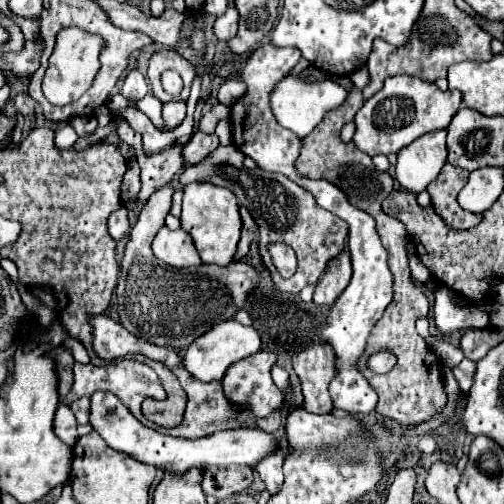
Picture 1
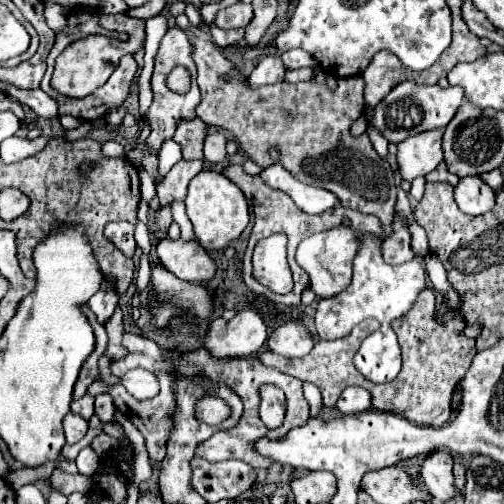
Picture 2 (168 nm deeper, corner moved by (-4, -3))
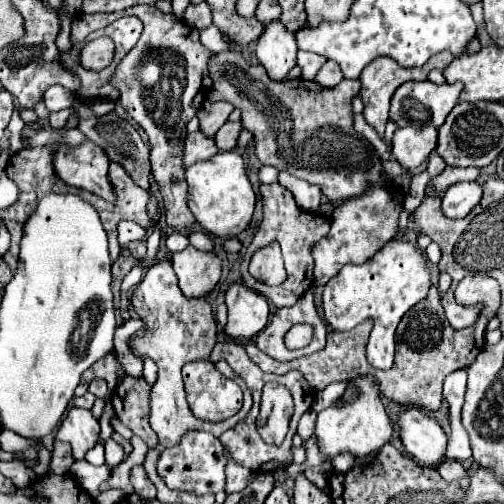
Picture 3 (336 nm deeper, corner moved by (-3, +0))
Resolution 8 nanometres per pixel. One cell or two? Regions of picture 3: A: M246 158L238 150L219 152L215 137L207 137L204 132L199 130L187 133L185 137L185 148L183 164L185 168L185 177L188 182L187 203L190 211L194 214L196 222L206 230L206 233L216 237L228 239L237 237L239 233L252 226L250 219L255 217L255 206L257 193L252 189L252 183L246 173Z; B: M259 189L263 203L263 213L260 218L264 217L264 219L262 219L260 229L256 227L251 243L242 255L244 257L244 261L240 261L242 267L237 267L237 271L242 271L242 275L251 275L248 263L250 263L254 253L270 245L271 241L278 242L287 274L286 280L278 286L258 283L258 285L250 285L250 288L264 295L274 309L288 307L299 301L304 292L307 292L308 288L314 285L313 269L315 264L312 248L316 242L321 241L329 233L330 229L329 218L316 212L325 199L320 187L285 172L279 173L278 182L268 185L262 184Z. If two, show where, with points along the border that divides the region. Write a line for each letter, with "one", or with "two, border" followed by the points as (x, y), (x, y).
A: two, border (218, 152), (206, 160), (199, 160), (185, 168)
B: two, border (278, 182), (291, 194), (294, 201), (303, 210), (315, 212)

